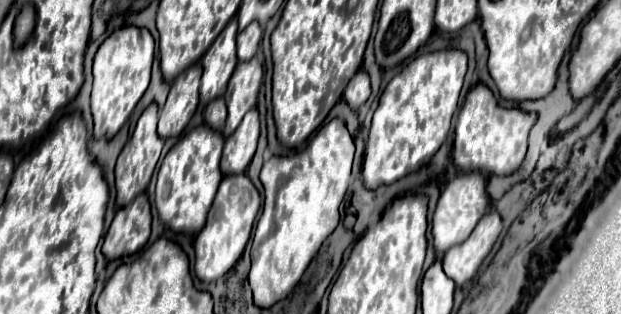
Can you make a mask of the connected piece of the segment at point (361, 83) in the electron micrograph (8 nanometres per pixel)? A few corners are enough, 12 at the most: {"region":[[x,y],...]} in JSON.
{"region":[[360,69],[348,83],[344,99],[358,111],[370,97],[368,73]]}

